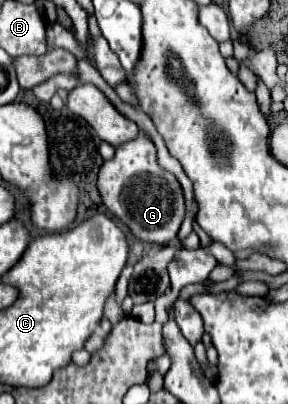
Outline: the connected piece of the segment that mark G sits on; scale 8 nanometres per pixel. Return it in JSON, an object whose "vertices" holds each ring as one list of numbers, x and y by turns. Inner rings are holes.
{"vertices":[[147,135,117,147,115,157,99,169,97,189,103,205,129,227,131,235,147,243,165,243,177,239,177,231,185,217,183,189,173,173,167,173,157,163,157,149]]}

